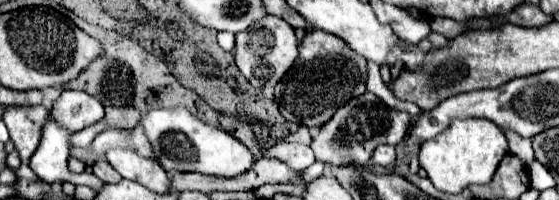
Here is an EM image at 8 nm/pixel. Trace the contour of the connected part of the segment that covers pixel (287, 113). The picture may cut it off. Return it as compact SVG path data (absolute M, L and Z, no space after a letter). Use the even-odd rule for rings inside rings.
M310 30L300 42L300 56L274 88L274 100L280 114L296 124L322 126L348 100L366 92L366 58L356 54L342 38Z

